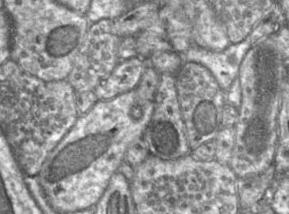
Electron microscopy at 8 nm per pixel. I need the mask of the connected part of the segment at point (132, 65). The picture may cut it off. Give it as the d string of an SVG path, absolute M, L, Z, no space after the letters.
M131 57L117 63L111 73L93 90L99 100L110 100L119 94L136 89L148 66L147 60Z

